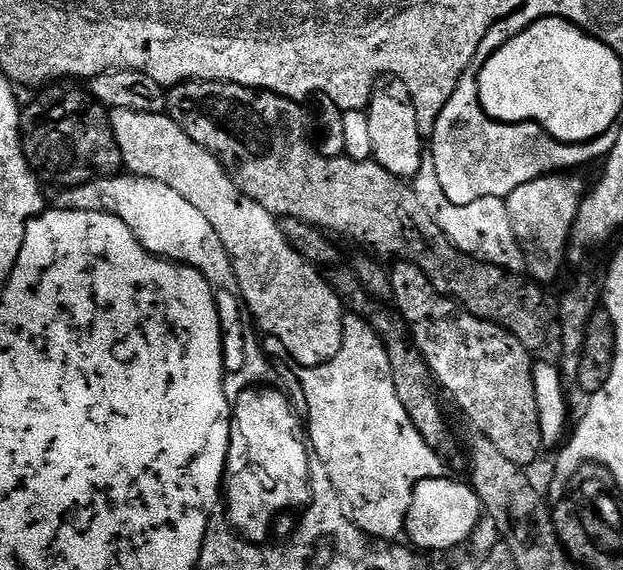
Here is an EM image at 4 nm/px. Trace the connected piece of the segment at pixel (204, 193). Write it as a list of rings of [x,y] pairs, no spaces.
[[[116,109],[111,112],[112,132],[118,141],[118,149],[124,158],[124,167],[131,174],[150,177],[154,181],[162,181],[162,185],[170,185],[174,193],[182,193],[186,201],[200,210],[202,216],[214,226],[232,259],[233,282],[247,312],[253,315],[257,325],[268,337],[282,337],[282,341],[290,347],[290,351],[302,363],[320,363],[326,357],[334,355],[340,343],[340,317],[345,311],[343,300],[329,286],[323,274],[312,264],[308,263],[296,250],[288,244],[288,239],[280,229],[275,216],[258,205],[252,198],[246,197],[238,190],[236,183],[224,166],[210,152],[202,149],[175,123],[168,114],[138,113],[128,109]]]

